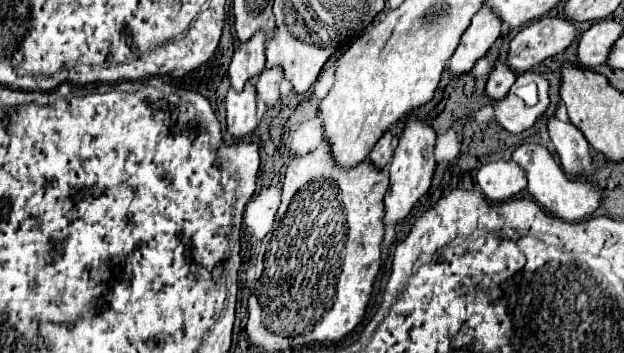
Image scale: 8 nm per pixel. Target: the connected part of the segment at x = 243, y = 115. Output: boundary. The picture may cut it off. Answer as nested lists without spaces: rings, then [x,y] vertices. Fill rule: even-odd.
[[[249,80],[241,92],[229,88],[225,104],[227,104],[227,132],[235,138],[249,136],[257,128],[253,80]]]

